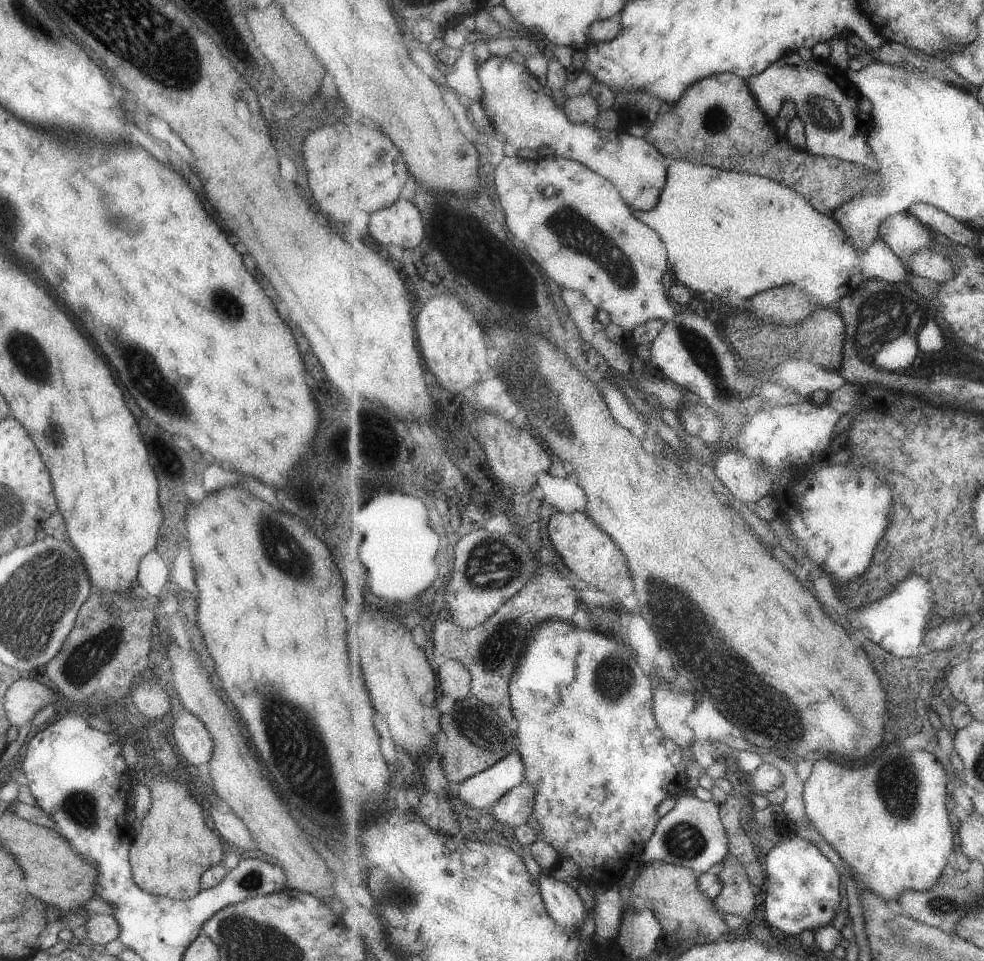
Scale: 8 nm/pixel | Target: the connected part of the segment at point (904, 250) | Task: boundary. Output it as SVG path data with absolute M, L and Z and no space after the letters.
M909 211L889 214L879 223L879 238L886 242L902 264L910 261L919 250L930 249L932 238L927 228Z

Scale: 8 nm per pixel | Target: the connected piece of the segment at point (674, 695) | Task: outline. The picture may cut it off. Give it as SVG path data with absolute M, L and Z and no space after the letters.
M661 682L654 689L654 711L661 730L686 751L698 740L695 730L689 726L689 714L693 710L693 702L689 698L693 696L681 694L666 682Z

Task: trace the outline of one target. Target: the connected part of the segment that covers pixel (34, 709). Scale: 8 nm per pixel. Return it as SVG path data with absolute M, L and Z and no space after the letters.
M19 678L5 691L4 710L11 725L22 726L47 704L54 704L54 691L33 679Z

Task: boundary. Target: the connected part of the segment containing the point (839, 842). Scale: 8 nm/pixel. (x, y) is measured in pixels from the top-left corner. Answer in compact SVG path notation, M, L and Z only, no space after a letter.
M893 744L889 746L879 758L877 762L869 764L865 762L865 766L859 766L855 763L841 762L841 760L835 760L834 757L829 757L829 760L817 759L813 763L813 769L810 777L806 780L805 790L803 792L804 804L806 805L806 815L811 818L815 828L825 836L827 842L837 850L839 856L847 862L853 869L853 878L856 881L857 888L859 890L871 890L873 894L885 898L893 907L896 905L896 901L907 892L907 890L931 890L936 887L943 876L943 870L945 866L949 864L949 856L953 854L955 850L955 840L953 840L953 828L951 828L951 820L949 816L951 804L949 785L947 784L948 774L947 770L943 768L943 764L939 761L938 752L926 752L925 750L915 749L913 751L901 750L901 744Z

